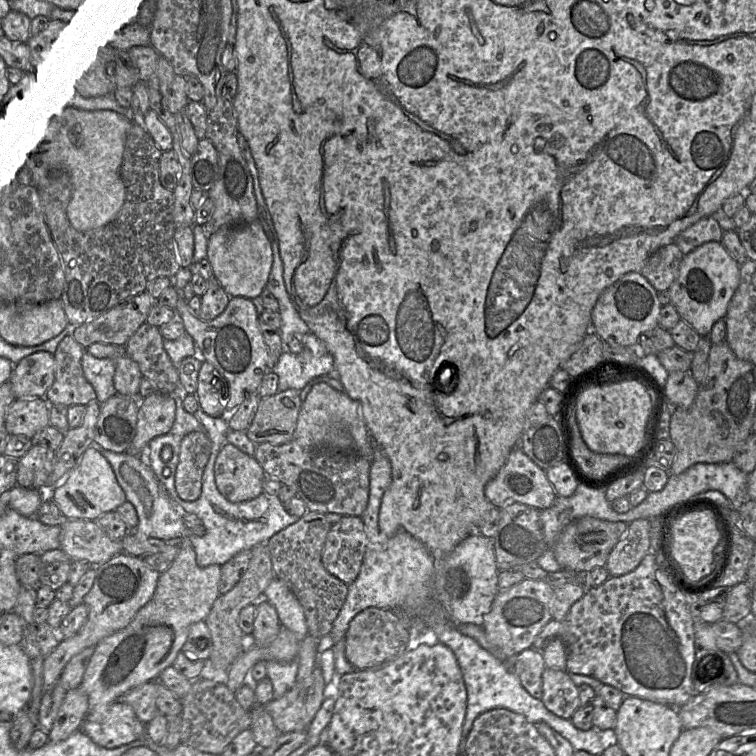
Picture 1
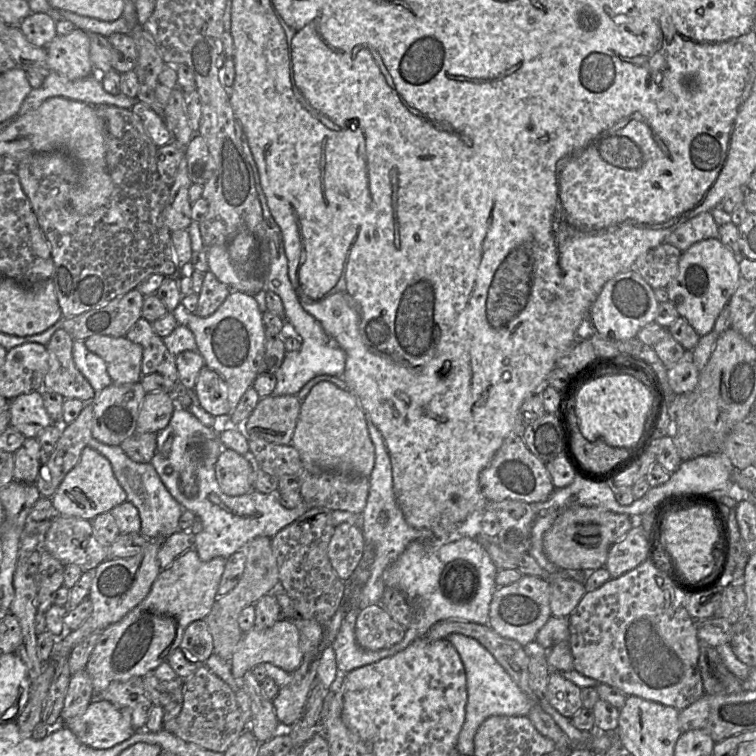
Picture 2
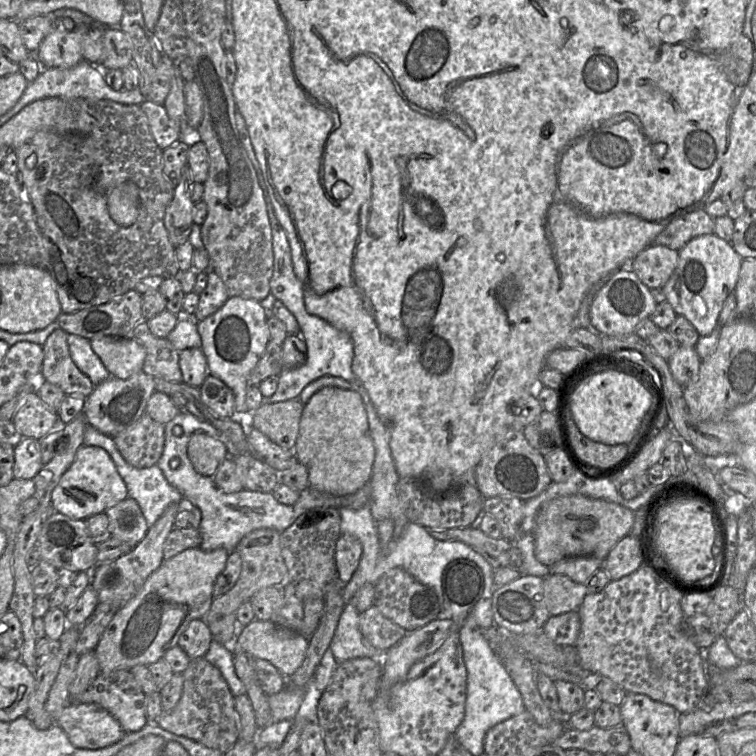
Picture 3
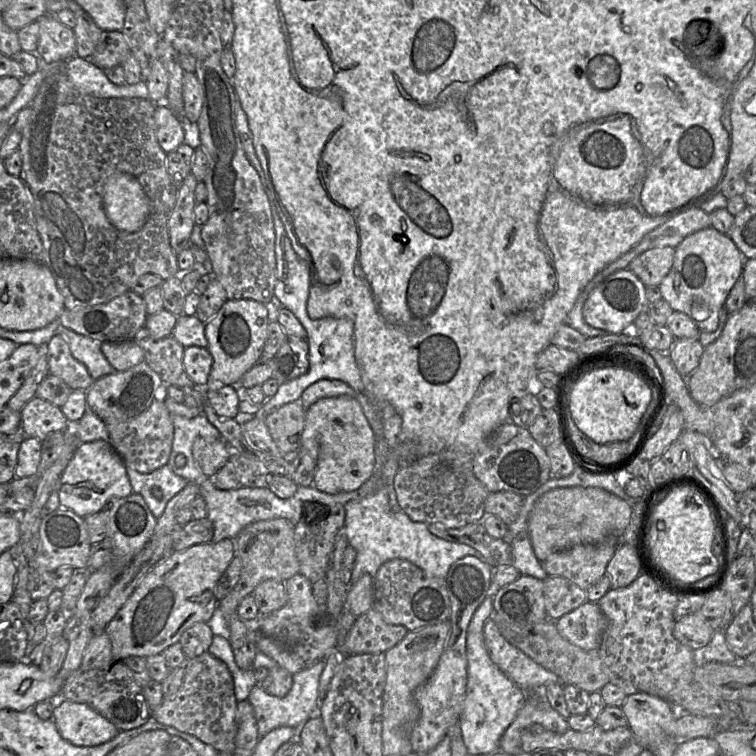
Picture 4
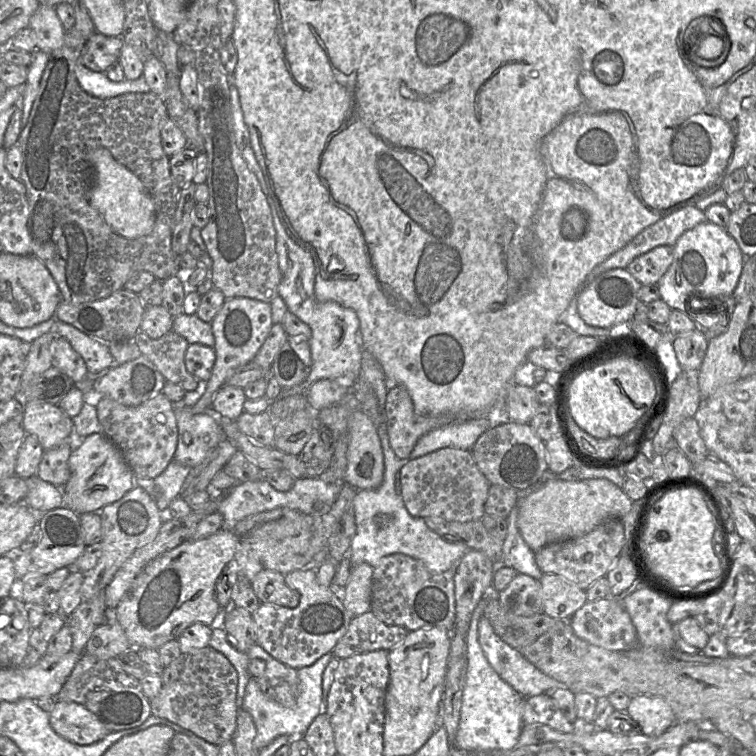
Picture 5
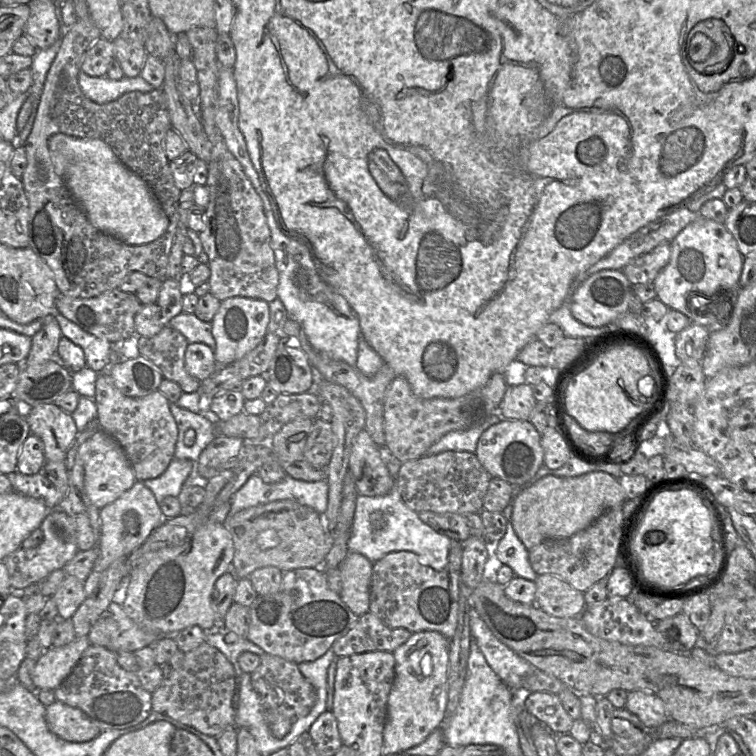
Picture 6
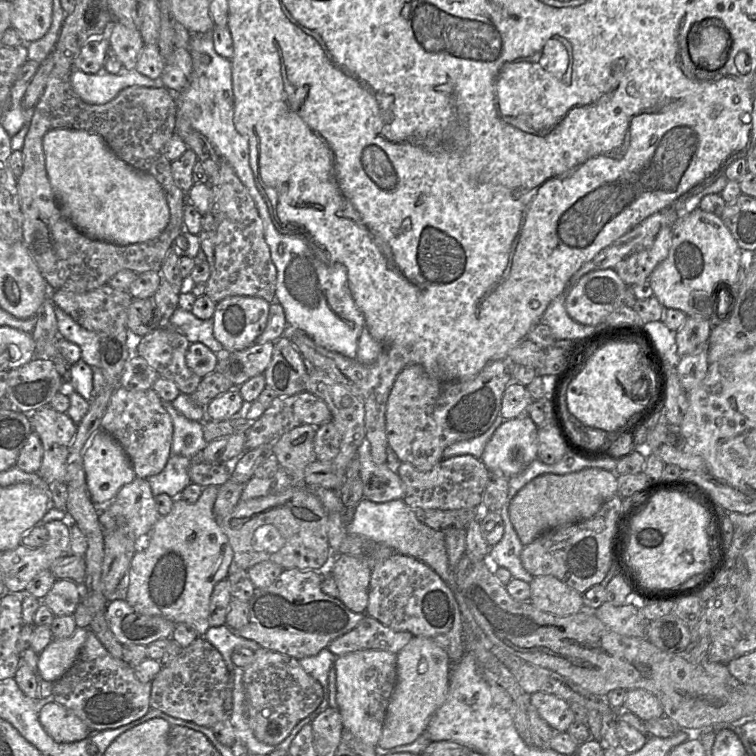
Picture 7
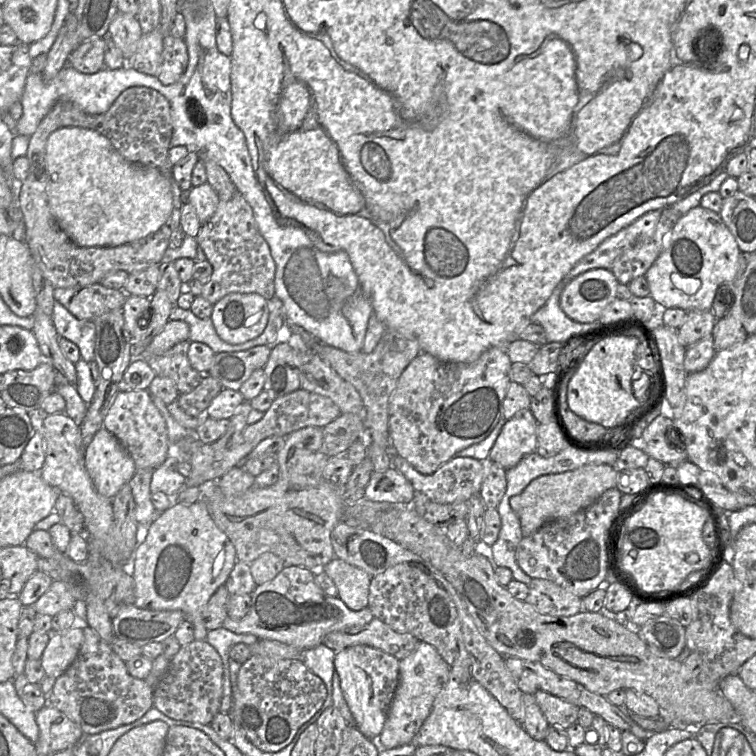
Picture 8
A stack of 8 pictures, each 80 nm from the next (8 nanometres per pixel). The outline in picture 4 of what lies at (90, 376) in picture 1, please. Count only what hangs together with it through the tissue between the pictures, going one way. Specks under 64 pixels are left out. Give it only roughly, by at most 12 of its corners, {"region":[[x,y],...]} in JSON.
{"region":[[62,325],[56,334],[94,380],[115,372],[101,341]]}

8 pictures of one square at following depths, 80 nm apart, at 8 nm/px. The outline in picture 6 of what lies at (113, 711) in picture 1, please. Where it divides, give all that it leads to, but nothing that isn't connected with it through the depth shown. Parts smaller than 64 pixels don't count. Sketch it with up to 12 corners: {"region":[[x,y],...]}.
{"region":[[55,701],[45,707],[48,729],[85,743],[101,730],[80,709]]}

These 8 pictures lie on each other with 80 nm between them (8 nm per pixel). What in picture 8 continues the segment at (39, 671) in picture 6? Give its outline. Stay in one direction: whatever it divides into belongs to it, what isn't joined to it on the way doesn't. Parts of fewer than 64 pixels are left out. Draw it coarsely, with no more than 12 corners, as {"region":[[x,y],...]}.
{"region":[[79,627],[51,633],[40,659],[57,679],[78,655]]}

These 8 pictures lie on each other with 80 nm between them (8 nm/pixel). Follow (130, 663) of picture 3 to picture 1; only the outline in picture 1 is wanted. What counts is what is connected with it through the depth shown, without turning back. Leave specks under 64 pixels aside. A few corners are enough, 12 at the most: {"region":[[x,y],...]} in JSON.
{"region":[[187,532],[150,601],[93,647],[86,717],[158,680],[220,595]]}

